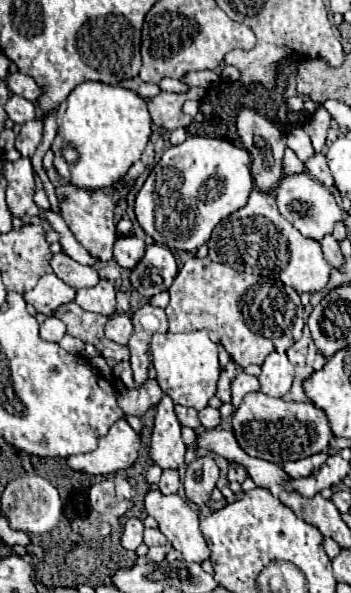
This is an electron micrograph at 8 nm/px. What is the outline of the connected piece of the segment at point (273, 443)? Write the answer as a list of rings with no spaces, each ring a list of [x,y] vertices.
[[[260,391],[244,397],[242,405],[232,415],[232,425],[238,445],[250,457],[266,459],[276,465],[322,453],[334,439],[328,417],[314,403],[286,403],[284,399],[276,399]]]

